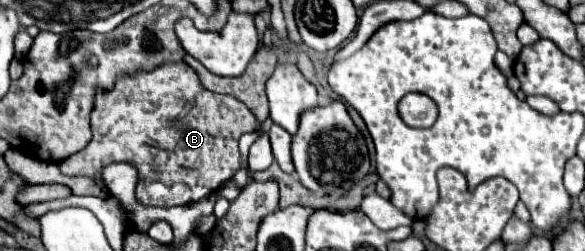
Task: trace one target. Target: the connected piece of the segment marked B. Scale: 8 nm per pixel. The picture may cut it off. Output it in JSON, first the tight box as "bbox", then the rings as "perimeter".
{"bbox":[58,61,258,207],"perimeter":[[[176,61],[162,63],[152,71],[120,75],[110,91],[98,89],[94,109],[90,113],[90,127],[92,141],[82,151],[58,163],[62,173],[84,175],[100,183],[98,173],[102,167],[118,161],[130,161],[138,167],[140,173],[136,189],[140,203],[152,207],[174,207],[204,199],[232,179],[240,167],[238,139],[248,131],[256,131],[258,121],[242,101],[204,89],[194,69],[184,61]]]}

